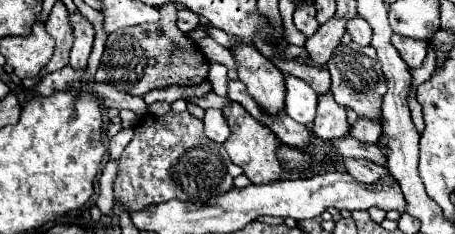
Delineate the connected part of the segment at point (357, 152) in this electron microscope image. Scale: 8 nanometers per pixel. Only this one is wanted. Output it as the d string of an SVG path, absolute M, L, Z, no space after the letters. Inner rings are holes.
M345 136L345 138L335 138L335 140L329 140L331 148L341 154L341 156L353 156L353 158L365 158L365 160L371 160L371 162L377 162L377 164L383 164L385 166L385 158L381 158L381 154L377 152L377 146L371 146L371 144L363 144L351 136Z

